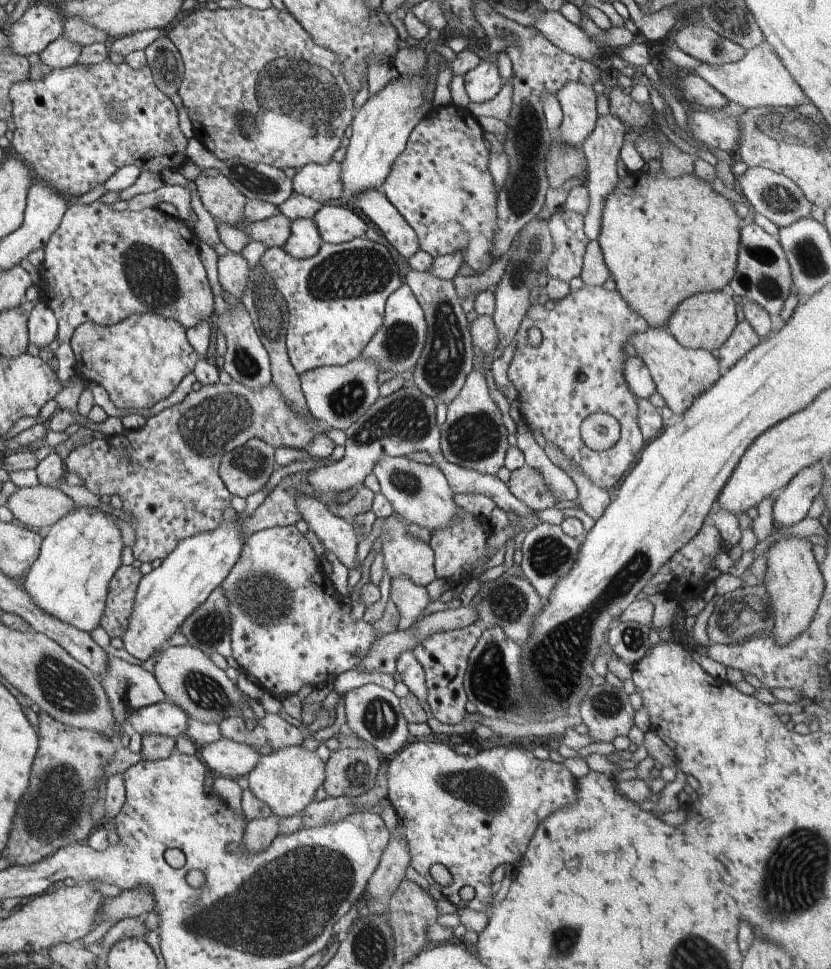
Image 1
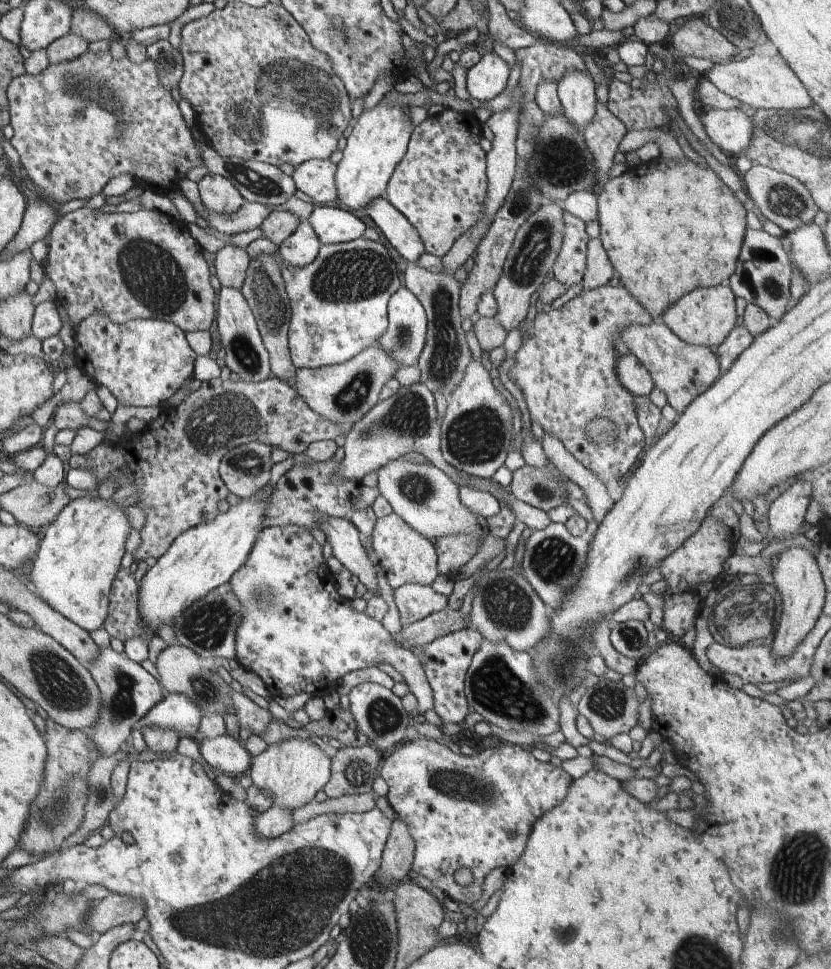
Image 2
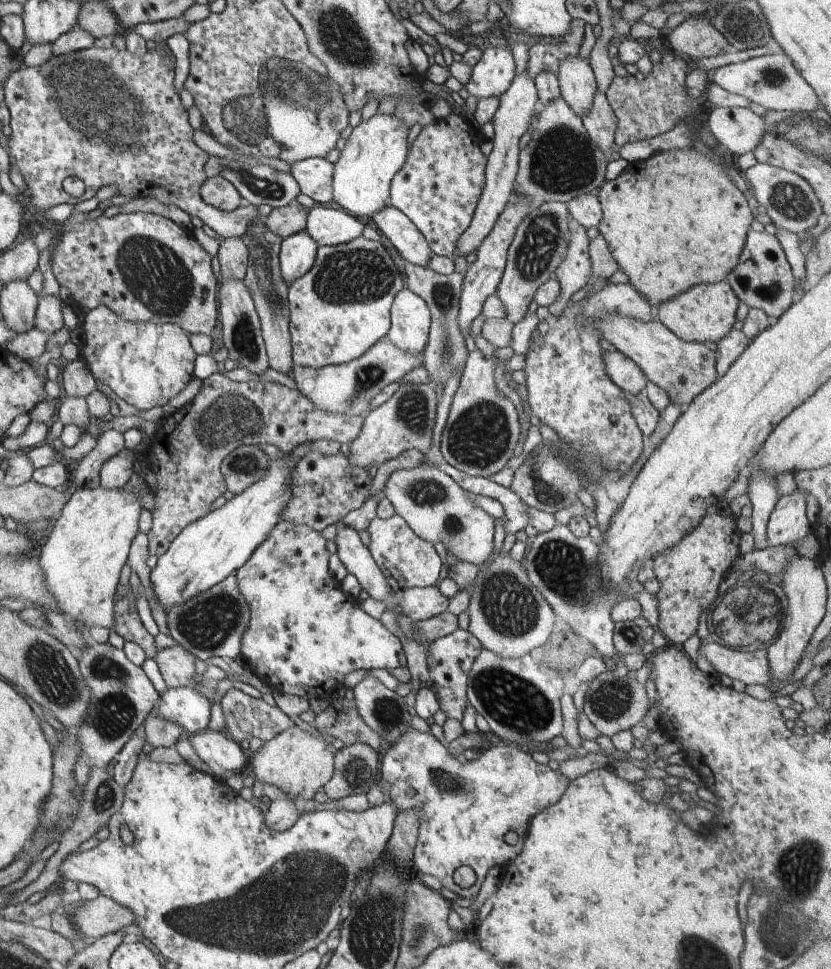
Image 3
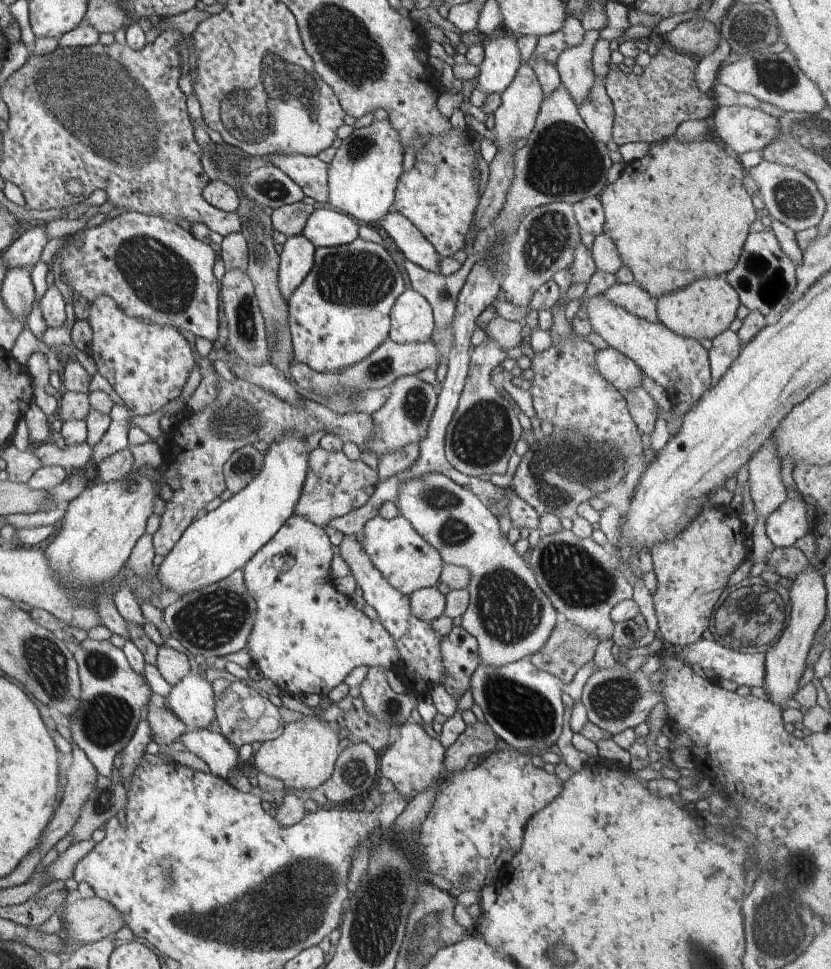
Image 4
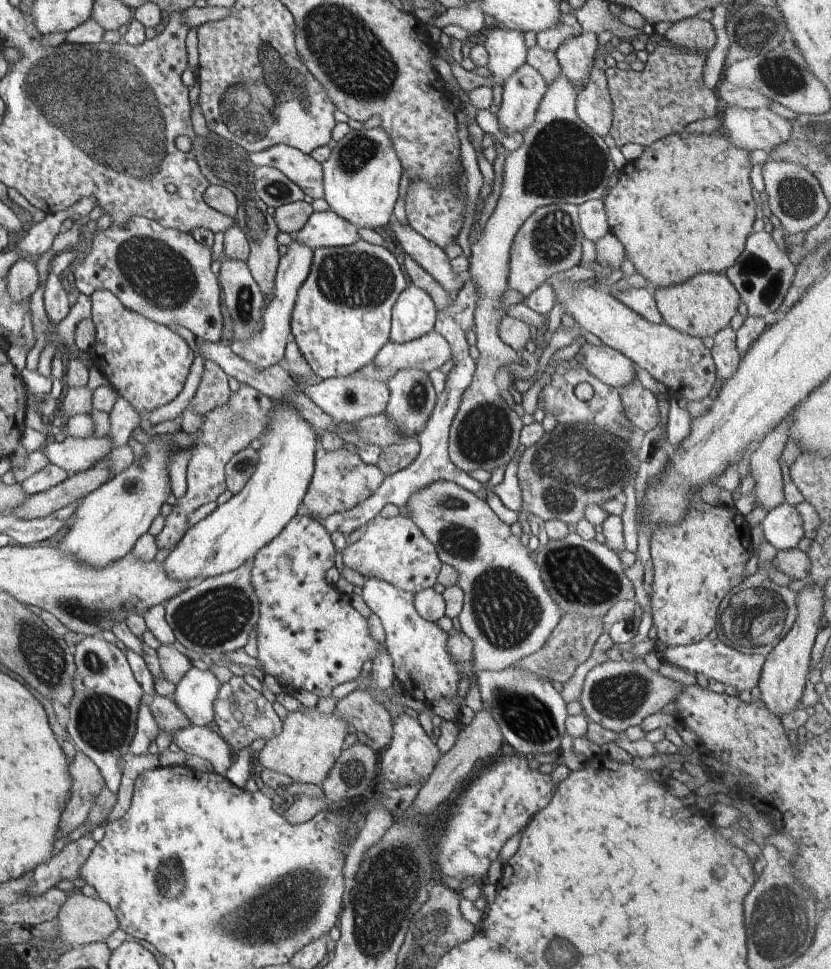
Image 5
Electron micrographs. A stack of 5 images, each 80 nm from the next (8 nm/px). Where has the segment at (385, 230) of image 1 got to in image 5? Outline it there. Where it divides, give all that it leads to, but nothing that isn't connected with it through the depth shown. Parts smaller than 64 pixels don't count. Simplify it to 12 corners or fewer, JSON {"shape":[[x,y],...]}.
{"shape":[[394,218],[390,228],[406,255],[449,293],[466,277],[454,272],[443,248]]}

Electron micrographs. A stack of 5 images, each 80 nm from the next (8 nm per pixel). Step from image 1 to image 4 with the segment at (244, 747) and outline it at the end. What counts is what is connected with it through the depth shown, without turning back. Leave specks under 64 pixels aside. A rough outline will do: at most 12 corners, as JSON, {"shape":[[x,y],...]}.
{"shape":[[187,730],[178,740],[227,779],[238,748],[222,733]]}

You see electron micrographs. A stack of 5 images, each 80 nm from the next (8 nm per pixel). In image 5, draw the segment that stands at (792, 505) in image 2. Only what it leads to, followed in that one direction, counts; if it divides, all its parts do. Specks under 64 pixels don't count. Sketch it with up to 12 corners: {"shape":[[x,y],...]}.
{"shape":[[786,502],[761,522],[777,550],[802,546],[805,532],[798,509]]}

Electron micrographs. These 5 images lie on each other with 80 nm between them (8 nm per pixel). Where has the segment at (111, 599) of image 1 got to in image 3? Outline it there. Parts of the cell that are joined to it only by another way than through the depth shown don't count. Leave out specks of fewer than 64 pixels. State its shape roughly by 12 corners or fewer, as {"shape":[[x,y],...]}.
{"shape":[[131,587],[114,596],[114,632],[155,658],[154,638],[135,607]]}

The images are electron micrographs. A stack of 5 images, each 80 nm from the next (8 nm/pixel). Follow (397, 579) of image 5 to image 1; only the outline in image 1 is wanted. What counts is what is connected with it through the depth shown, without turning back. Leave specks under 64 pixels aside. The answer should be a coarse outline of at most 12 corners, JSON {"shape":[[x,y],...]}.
{"shape":[[394,514],[380,544],[387,582],[406,575],[426,587],[437,578],[432,547],[412,538]]}

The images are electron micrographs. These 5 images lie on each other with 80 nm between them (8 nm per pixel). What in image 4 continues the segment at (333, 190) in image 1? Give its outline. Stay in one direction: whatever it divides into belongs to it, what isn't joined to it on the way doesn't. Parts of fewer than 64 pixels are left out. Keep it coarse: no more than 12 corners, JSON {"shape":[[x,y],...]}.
{"shape":[[269,155],[306,196],[328,202],[328,163]]}

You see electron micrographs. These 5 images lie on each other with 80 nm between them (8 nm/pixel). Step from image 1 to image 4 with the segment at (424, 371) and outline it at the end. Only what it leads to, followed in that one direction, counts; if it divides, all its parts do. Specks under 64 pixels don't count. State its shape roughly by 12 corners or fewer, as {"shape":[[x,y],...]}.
{"shape":[[406,260],[412,289],[435,320],[431,341],[440,364],[455,345],[453,318],[470,265],[451,275]]}

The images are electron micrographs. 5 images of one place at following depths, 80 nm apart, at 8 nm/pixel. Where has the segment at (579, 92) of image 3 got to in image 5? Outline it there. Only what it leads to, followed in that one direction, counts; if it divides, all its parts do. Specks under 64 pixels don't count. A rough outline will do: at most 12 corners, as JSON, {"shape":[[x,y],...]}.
{"shape":[[581,30],[557,50],[561,74],[580,92],[598,48]]}

